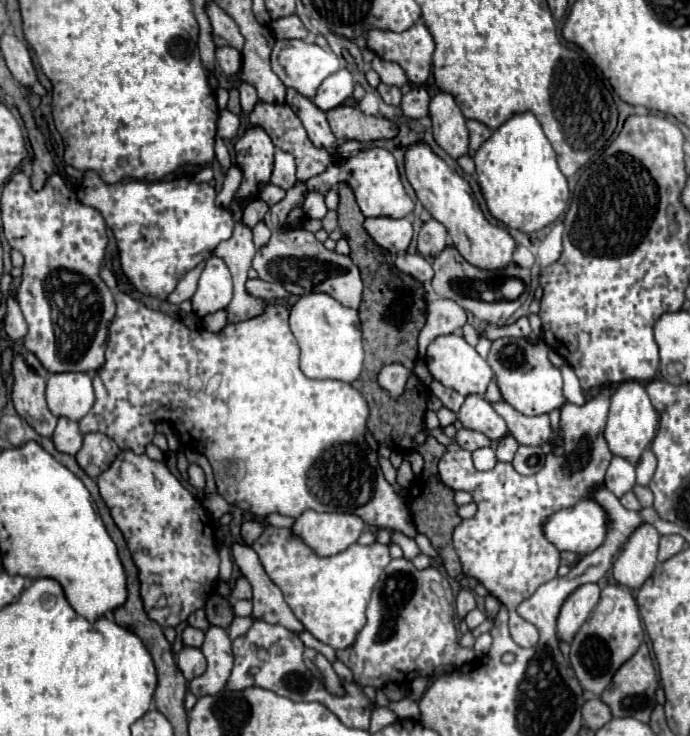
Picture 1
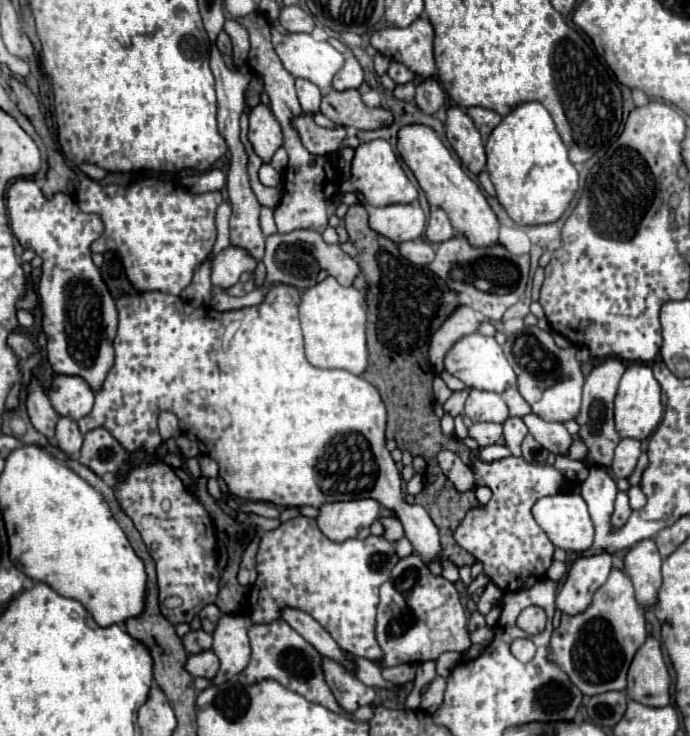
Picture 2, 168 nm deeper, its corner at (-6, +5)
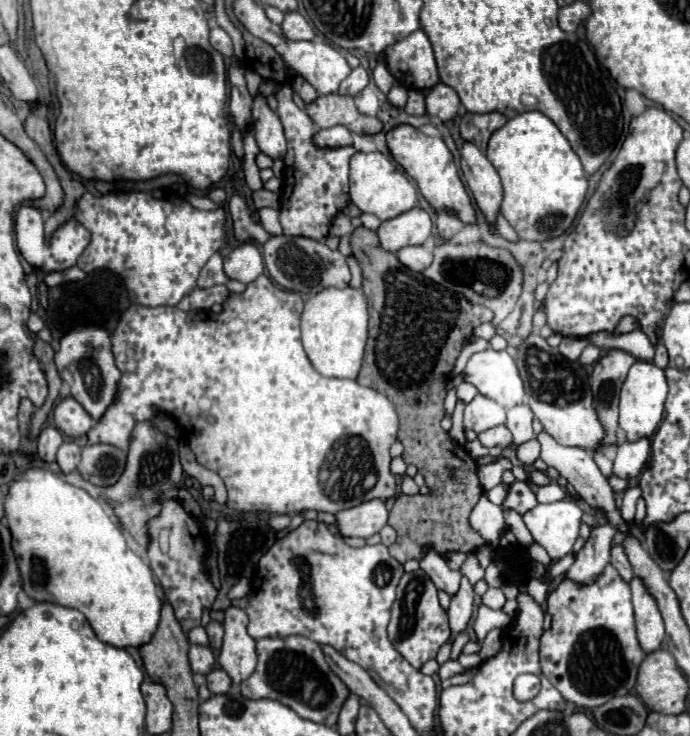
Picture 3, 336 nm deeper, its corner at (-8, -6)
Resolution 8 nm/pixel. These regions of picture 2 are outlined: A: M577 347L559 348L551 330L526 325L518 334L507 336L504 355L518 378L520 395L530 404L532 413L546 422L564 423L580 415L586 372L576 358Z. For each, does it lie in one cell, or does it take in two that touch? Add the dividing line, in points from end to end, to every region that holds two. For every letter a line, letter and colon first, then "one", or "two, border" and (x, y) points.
A: one

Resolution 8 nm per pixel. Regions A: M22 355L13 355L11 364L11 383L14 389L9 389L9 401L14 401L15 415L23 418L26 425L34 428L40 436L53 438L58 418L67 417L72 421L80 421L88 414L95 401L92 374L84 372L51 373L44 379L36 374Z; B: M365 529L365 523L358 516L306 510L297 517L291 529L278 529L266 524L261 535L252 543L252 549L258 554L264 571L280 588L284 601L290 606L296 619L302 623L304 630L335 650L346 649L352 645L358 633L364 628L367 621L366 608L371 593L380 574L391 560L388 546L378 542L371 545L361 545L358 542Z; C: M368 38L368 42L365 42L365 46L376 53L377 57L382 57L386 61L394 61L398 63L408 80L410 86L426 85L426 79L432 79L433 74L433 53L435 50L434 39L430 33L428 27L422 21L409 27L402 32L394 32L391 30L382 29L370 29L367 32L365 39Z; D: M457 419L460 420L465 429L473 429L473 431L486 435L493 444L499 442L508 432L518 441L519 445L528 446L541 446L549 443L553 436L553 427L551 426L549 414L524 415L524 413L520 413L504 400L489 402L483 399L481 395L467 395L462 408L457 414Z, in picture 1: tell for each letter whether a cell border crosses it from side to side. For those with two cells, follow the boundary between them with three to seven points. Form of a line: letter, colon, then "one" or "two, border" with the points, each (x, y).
A: two, border (46, 379), (44, 395), (47, 408), (59, 417)
B: two, border (291, 529), (291, 532), (318, 556), (330, 556), (357, 542)
C: one
D: two, border (491, 402), (491, 407), (503, 420), (509, 431)

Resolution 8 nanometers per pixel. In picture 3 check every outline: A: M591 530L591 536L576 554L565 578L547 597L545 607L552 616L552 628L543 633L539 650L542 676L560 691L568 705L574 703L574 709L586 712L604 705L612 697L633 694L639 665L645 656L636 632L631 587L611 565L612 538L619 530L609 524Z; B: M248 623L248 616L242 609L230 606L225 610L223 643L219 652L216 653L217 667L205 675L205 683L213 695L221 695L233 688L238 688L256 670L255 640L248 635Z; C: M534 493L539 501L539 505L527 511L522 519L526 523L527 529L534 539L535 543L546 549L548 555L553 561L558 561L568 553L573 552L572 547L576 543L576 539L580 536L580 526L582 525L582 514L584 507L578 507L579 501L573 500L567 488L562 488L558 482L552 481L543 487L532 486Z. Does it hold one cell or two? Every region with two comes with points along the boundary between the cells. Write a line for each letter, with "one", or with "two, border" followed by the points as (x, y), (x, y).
A: two, border (610, 564), (604, 568), (594, 582), (587, 586), (579, 586), (572, 580), (565, 578)
B: two, border (217, 667), (220, 667), (229, 676), (232, 688)
C: two, border (569, 497), (554, 501), (539, 504)

